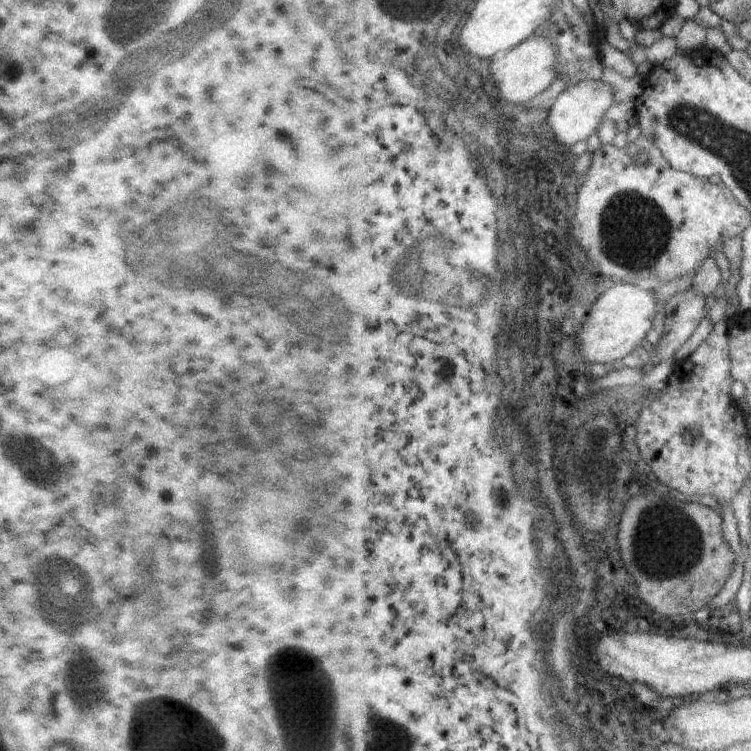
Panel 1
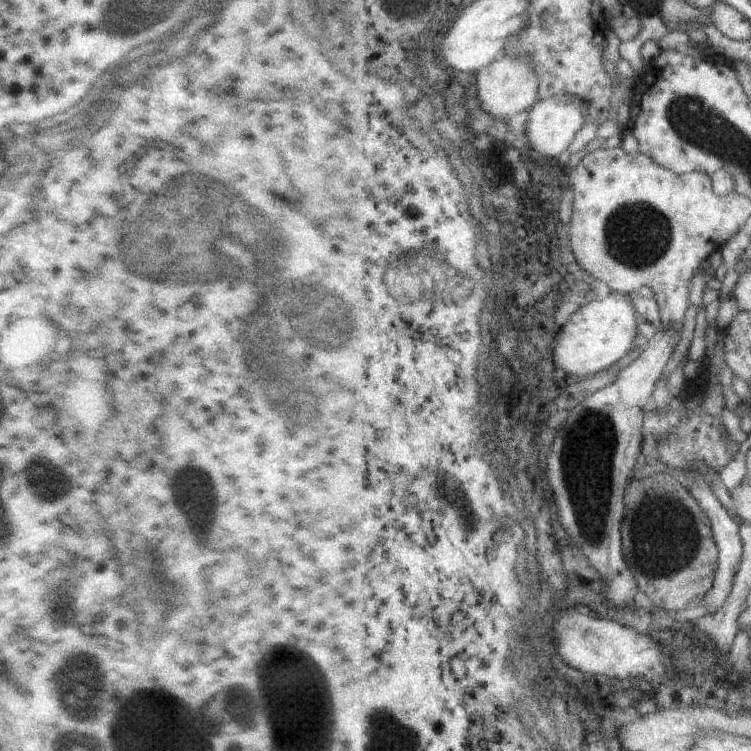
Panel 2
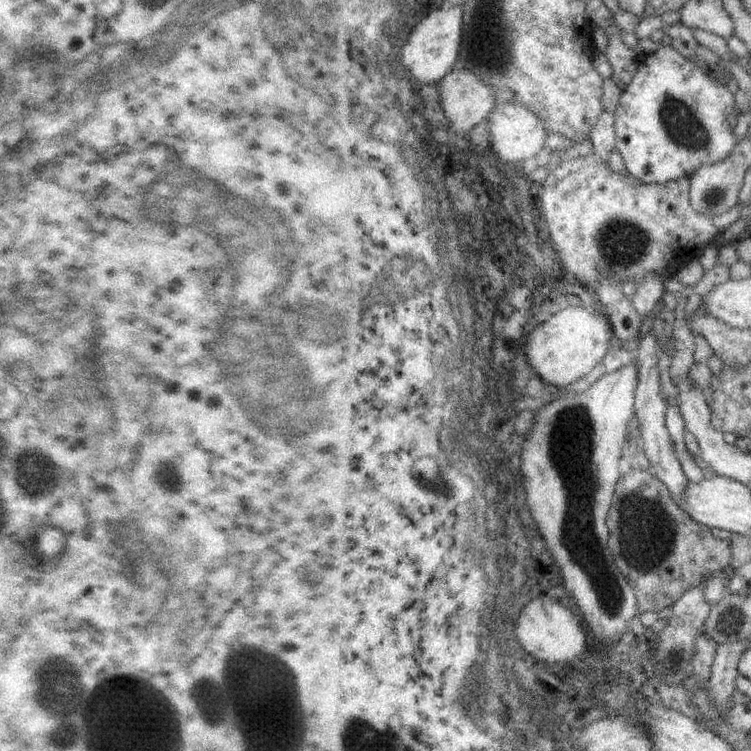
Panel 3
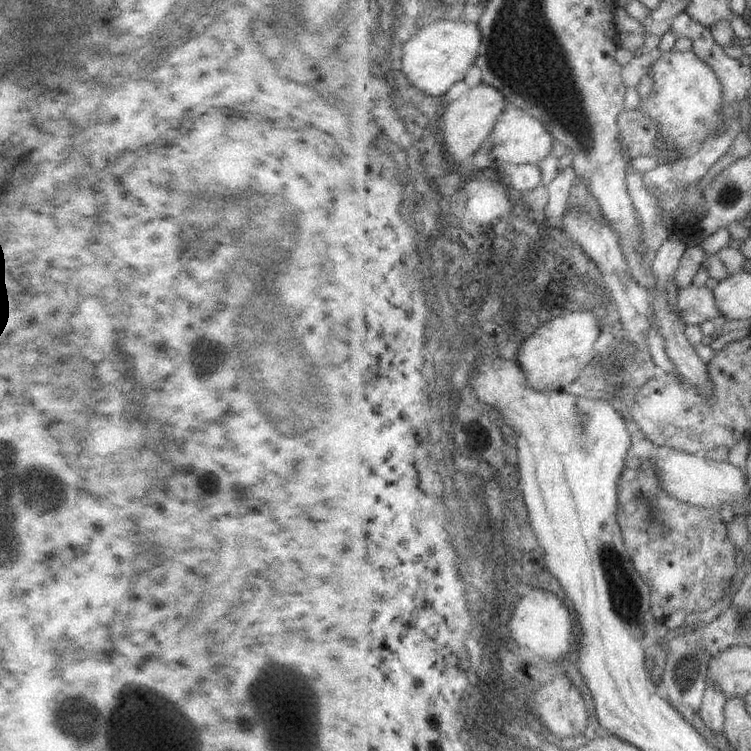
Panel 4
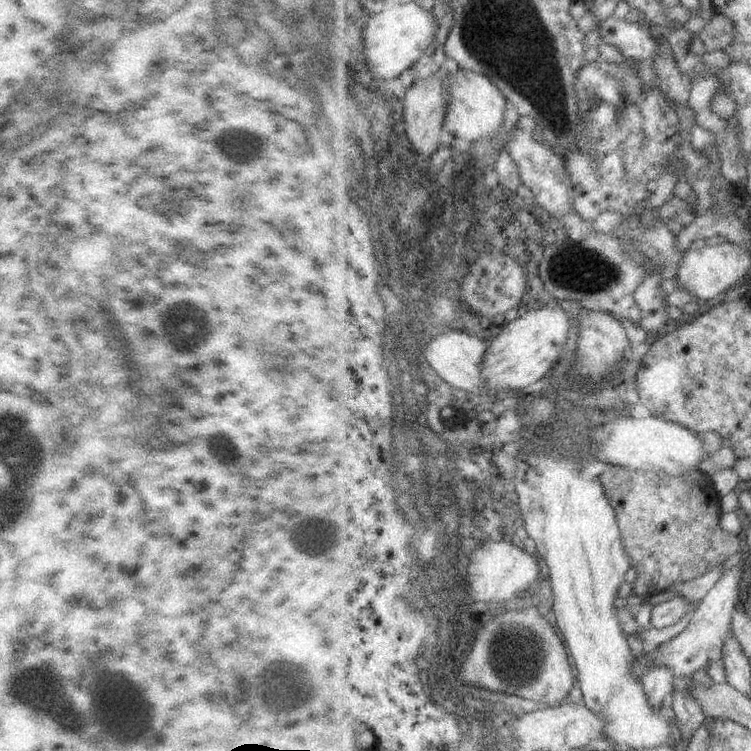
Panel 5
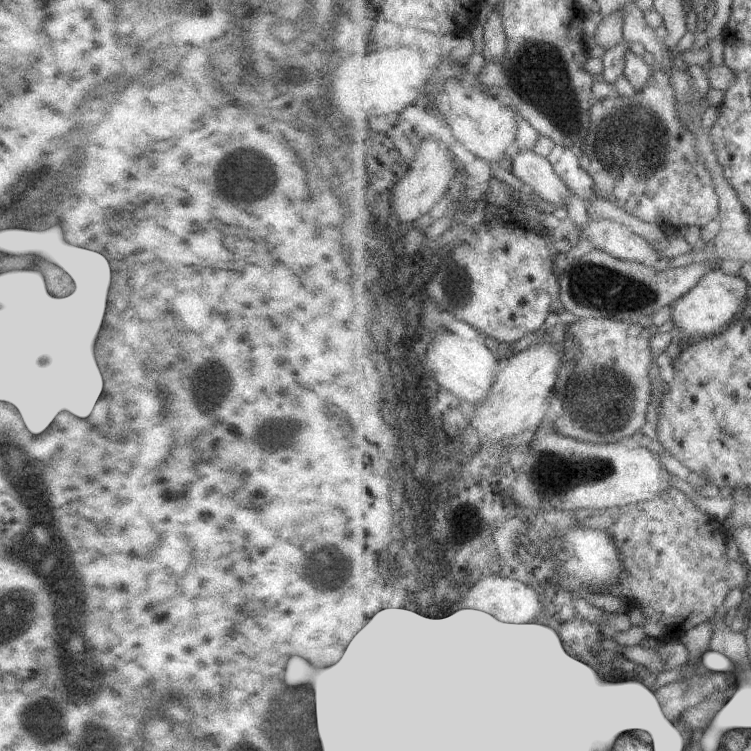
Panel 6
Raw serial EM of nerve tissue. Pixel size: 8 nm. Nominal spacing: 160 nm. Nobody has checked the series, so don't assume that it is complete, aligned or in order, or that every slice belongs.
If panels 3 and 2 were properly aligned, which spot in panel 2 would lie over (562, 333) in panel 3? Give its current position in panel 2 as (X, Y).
(575, 330)

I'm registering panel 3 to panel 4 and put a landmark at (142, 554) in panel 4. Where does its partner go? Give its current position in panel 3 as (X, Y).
(126, 543)

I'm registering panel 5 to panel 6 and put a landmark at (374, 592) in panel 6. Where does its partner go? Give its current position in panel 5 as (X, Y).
(357, 555)

